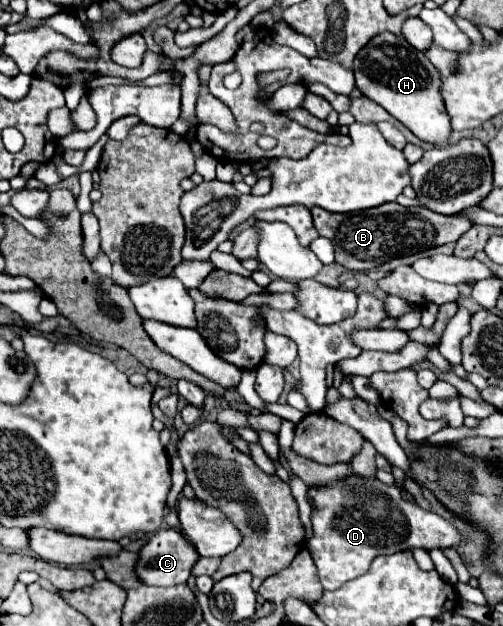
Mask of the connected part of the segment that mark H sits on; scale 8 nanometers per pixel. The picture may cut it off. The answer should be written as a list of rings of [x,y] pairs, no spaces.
[[[379,33],[357,53],[353,71],[357,89],[401,121],[415,137],[433,145],[445,145],[449,141],[453,129],[441,97],[441,73],[427,61],[423,51],[417,51],[403,37]]]

